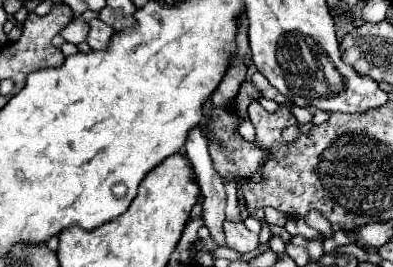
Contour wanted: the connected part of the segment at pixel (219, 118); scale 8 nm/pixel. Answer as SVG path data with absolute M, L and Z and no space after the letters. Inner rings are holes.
M243 83L239 89L239 95L235 99L235 107L233 111L225 111L225 109L213 109L213 119L203 127L205 135L209 137L209 153L213 157L215 169L219 171L219 175L229 181L229 179L247 179L251 175L257 173L259 165L267 159L267 153L263 153L263 149L259 149L257 143L247 143L239 133L237 133L237 125L243 121L243 117L247 117L247 105L253 99L259 99L259 91L253 87L253 83Z

